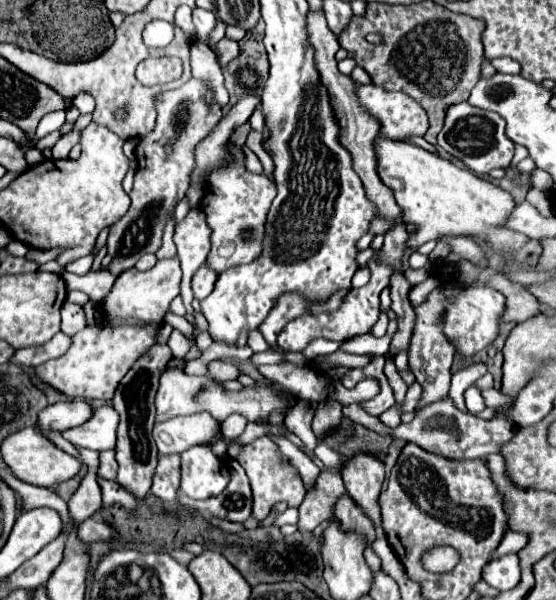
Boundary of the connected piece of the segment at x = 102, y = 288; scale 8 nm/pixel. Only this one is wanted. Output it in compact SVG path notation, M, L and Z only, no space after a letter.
M107 269L89 271L87 275L75 275L75 273L67 273L65 271L63 279L67 283L67 289L79 289L79 291L87 293L91 297L91 301L95 301L95 303L99 303L107 295L109 287L115 281L115 277L109 275Z

